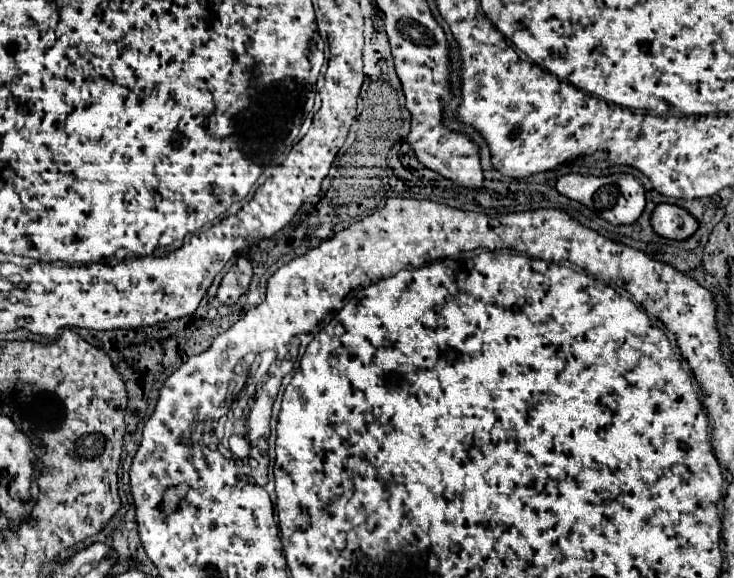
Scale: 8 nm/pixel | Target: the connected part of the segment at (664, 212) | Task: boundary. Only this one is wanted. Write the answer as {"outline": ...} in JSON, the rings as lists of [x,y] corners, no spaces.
{"outline":[[[659,204],[651,216],[655,234],[667,240],[687,240],[697,230],[697,220],[683,208],[673,204]]]}

